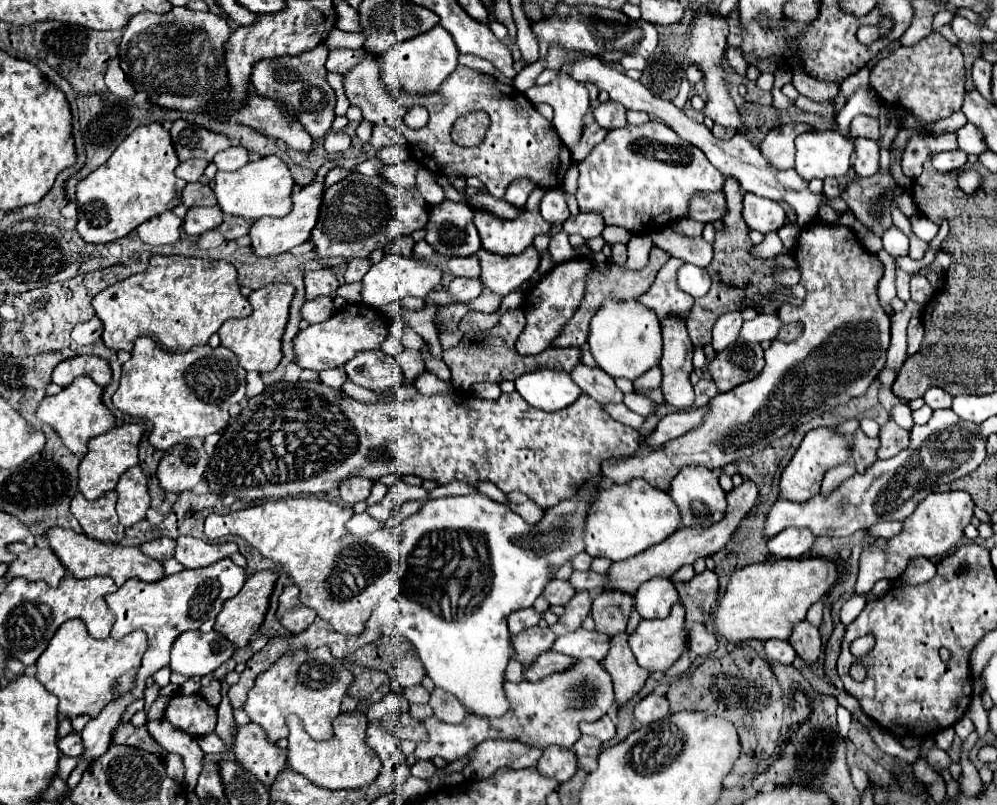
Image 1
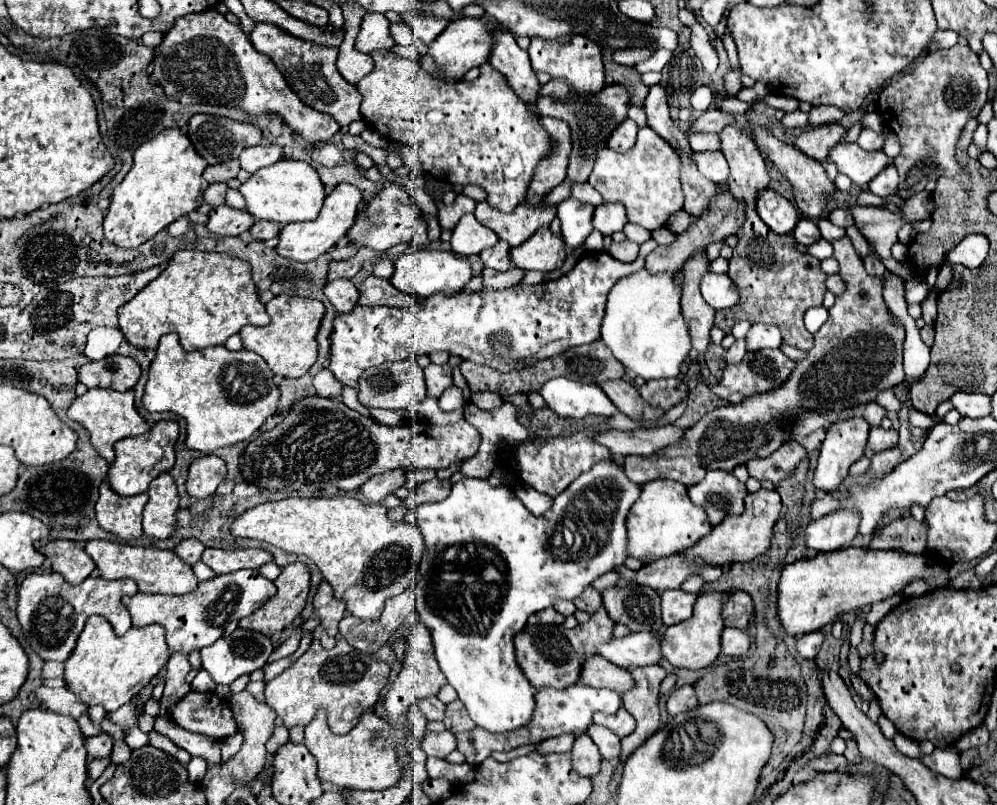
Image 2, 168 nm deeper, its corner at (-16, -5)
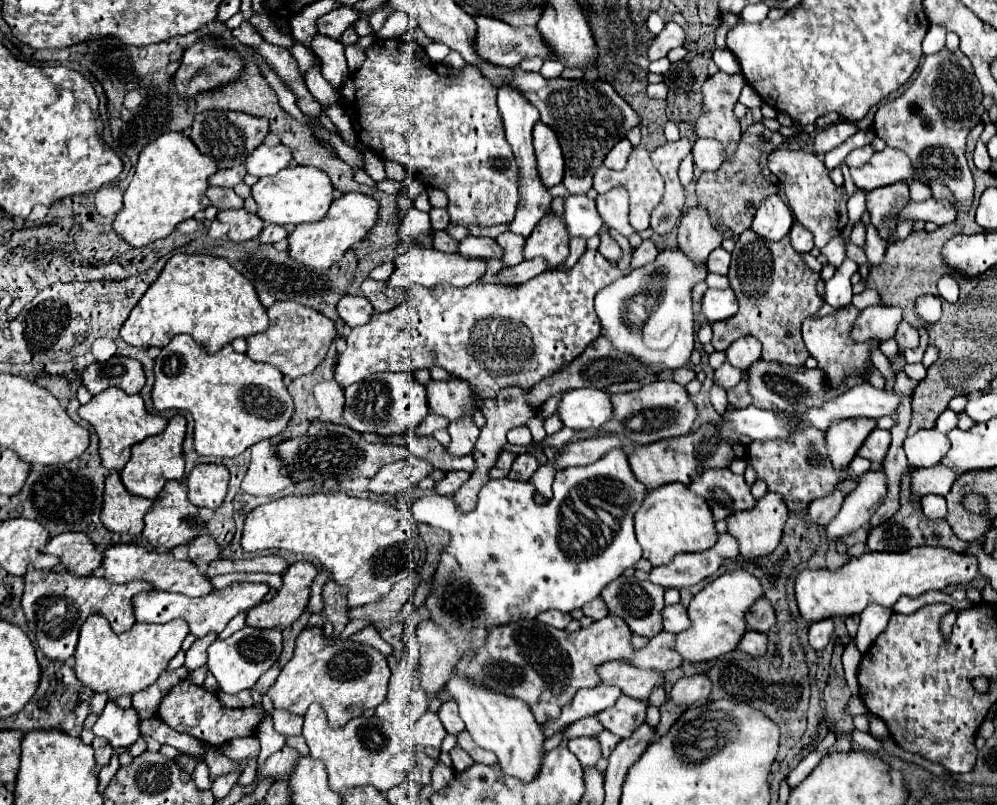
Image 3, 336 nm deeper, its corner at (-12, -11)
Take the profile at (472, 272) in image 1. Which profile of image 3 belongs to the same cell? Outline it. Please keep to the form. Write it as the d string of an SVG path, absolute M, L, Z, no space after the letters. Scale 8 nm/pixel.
M504 232L504 234L500 234L496 238L496 242L504 248L502 260L504 260L506 266L516 266L516 264L520 264L524 260L524 254L522 254L524 242L526 242L524 236L514 234L514 232Z

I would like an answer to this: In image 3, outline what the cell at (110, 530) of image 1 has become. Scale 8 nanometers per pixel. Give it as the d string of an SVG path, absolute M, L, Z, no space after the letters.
M112 472L106 478L106 490L104 490L104 506L100 520L102 524L112 532L124 532L124 534L140 534L144 530L144 514L150 510L154 500L140 498L130 492L126 492L120 472Z

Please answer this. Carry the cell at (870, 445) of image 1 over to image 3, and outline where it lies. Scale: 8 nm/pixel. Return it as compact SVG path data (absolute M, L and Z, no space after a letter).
M874 428L874 432L872 432L872 434L864 440L864 444L860 446L858 456L864 456L864 458L868 458L874 466L880 466L882 460L886 458L888 446L890 446L890 432L888 432L888 430Z

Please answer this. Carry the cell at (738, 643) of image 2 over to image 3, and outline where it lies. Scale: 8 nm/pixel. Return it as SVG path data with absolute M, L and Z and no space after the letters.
M746 632L742 642L738 644L738 648L752 656L764 656L766 648L768 648L768 636L762 632Z

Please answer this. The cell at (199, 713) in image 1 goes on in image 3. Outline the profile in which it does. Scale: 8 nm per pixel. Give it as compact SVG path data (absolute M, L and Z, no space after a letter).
M188 678L168 690L168 694L162 698L160 710L156 710L156 714L160 714L160 720L164 720L176 732L190 734L210 746L222 746L228 740L252 736L256 732L256 726L262 722L262 712L256 706L242 708L242 710L224 708L216 694L208 692L206 688L202 688L198 684L192 684Z

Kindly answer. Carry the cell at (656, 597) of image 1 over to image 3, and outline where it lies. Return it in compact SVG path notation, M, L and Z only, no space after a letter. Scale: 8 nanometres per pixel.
M674 604L674 606L666 606L664 608L664 630L666 632L682 632L690 626L690 618L686 614L686 608L682 604Z

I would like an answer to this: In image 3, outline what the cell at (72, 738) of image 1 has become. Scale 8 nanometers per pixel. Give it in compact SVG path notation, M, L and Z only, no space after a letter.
M94 738L92 748L94 748L94 756L96 756L96 766L104 768L110 762L110 758L112 758L114 748L110 746L110 742L106 738Z

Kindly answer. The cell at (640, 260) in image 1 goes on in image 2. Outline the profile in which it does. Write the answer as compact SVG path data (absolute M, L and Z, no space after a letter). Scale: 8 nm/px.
M648 240L640 246L640 256L636 262L624 264L616 258L612 258L608 252L586 252L576 262L576 266L560 276L558 280L536 284L536 286L512 286L508 290L480 290L466 294L464 290L448 296L448 298L428 298L416 302L412 308L398 310L388 306L356 306L352 312L336 314L334 316L334 332L330 336L330 366L328 370L334 374L334 378L348 386L358 386L360 374L370 368L378 366L388 360L404 360L416 354L430 354L434 350L444 350L448 354L462 356L464 360L480 362L486 366L492 366L500 372L508 372L520 366L530 366L536 360L544 360L550 356L556 356L564 352L566 348L590 344L596 338L600 338L600 324L604 318L606 308L606 296L614 288L614 284L620 278L632 276L636 270L644 268L646 256L656 250L656 240Z

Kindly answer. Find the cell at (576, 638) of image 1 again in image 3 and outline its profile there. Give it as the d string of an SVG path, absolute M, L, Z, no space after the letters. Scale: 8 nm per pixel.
M660 632L650 640L646 648L638 650L634 658L630 658L628 662L634 664L636 668L652 668L658 672L674 670L682 664L680 654L674 650L674 642L676 642L676 634Z

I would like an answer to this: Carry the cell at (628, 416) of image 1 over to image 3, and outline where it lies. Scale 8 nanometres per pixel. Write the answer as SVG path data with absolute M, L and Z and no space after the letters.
M580 388L564 394L558 414L564 426L574 430L600 428L614 416L610 394L598 388Z

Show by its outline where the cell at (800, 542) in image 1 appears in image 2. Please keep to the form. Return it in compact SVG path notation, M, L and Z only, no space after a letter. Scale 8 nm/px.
M830 514L820 522L810 522L804 530L804 544L814 552L834 552L848 546L856 536L856 514Z

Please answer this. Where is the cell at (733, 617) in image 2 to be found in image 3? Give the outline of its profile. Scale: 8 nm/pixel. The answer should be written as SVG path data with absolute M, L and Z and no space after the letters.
M760 598L748 612L746 616L748 620L748 630L756 630L756 632L768 632L772 628L772 624L776 624L776 612L772 608L772 604L766 598Z

